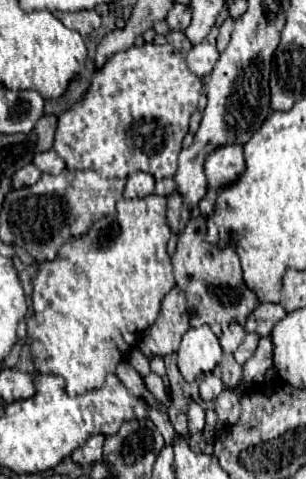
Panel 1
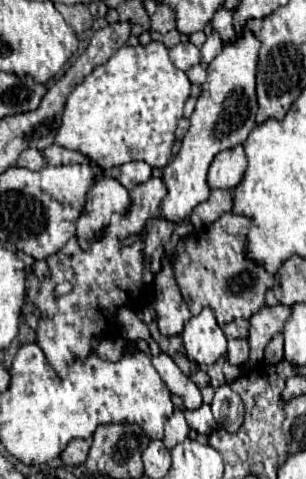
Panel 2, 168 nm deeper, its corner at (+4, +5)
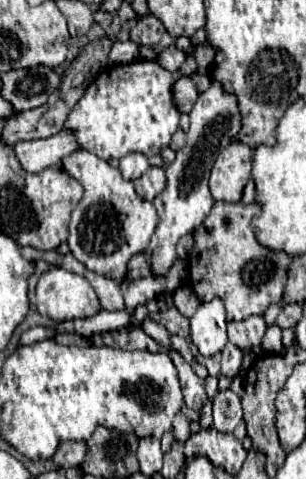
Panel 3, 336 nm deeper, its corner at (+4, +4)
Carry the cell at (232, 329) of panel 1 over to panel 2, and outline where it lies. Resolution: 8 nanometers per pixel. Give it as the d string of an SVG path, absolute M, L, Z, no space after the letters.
M237 318L237 320L223 326L223 334L227 336L227 340L231 340L231 338L247 338L247 334L249 334L247 326L249 326L247 320Z

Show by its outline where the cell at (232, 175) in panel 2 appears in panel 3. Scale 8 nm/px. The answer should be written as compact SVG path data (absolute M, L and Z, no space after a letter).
M231 141L229 147L217 155L209 177L209 189L215 201L241 201L243 189L251 179L251 161L253 149L239 141Z

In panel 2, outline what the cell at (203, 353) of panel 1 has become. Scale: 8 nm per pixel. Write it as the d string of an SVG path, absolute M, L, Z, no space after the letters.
M205 308L199 316L193 316L183 330L185 356L199 366L213 364L227 352L227 338L215 322L213 310Z

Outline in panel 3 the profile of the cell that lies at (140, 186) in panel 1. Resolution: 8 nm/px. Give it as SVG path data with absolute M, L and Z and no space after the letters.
M127 153L125 157L119 159L119 171L123 179L129 179L129 181L139 179L147 171L147 167L149 167L149 161L141 153Z

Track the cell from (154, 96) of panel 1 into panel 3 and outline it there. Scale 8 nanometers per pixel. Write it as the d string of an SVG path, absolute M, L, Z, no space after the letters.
M133 61L127 65L115 65L99 73L99 77L87 87L85 95L77 101L65 127L77 133L81 149L95 153L97 157L109 161L111 157L121 159L131 151L141 151L145 157L159 155L169 147L173 133L179 129L179 111L173 103L173 77L163 67L157 67L157 61Z

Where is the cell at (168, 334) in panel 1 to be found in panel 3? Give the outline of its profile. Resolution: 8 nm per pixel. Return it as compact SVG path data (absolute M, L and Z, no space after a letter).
M183 285L183 287L173 291L173 303L179 309L179 313L185 315L185 317L191 317L199 307L197 295L193 295L193 289L187 287L187 285Z

